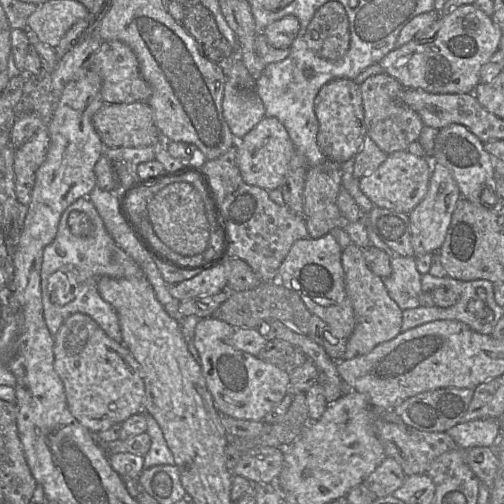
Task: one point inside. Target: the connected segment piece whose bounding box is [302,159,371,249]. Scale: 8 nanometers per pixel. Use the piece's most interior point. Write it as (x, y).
(323, 182)

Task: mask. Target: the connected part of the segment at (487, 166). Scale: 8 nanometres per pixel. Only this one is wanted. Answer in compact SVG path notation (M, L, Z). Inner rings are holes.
M453 123L439 129L432 151L432 162L441 163L451 171L463 198L475 205L482 205L480 198L490 204L496 190L496 183L493 182L496 174L493 161L484 143L466 126Z

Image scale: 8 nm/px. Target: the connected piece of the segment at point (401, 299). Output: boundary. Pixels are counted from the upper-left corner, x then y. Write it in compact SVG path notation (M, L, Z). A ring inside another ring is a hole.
M391 256L391 274L382 278L389 296L401 310L422 305L421 276L414 256Z

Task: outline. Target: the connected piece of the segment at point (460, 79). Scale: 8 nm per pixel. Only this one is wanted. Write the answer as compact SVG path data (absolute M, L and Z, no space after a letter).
M466 4L441 13L421 39L395 47L378 64L405 88L440 94L473 93L481 82L481 68L500 48L501 37L501 28L491 16L475 4Z

